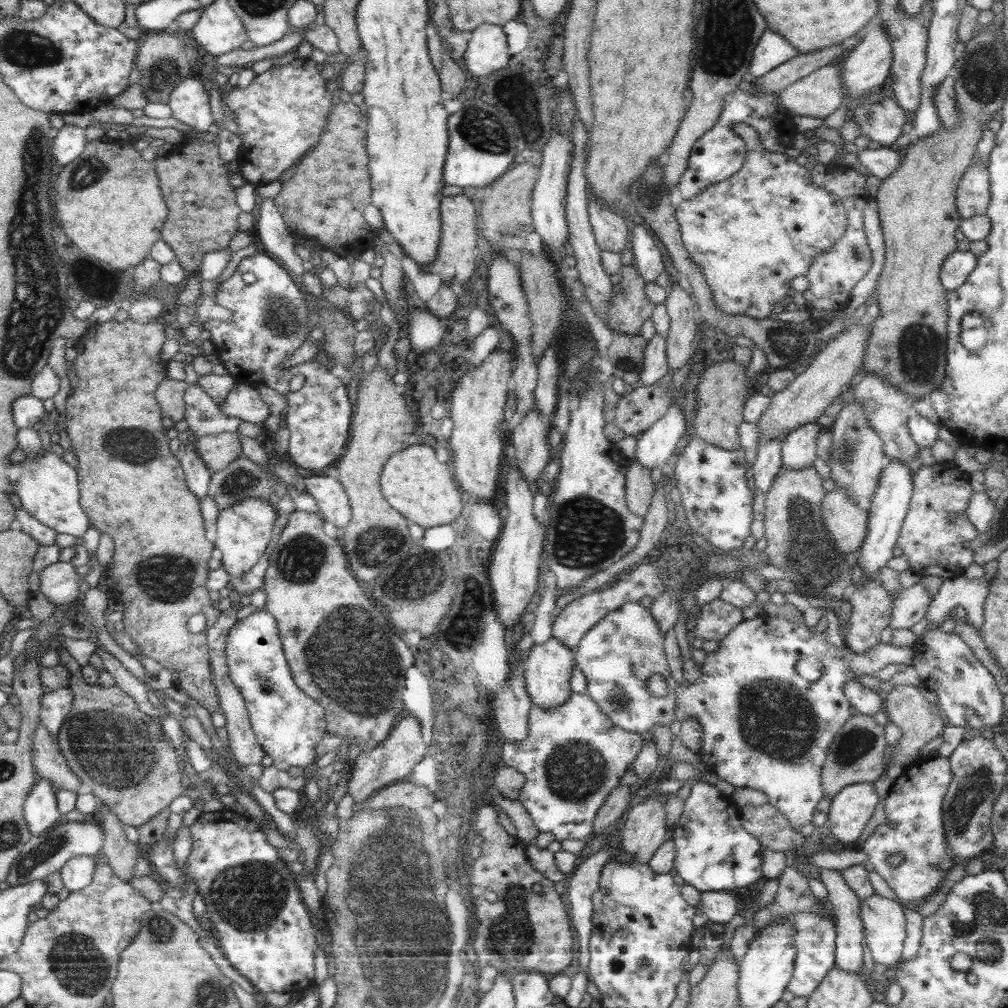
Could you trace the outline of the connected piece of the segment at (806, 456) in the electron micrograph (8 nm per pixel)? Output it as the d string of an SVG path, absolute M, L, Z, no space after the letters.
M817 422L804 424L782 441L782 469L803 470L812 467L817 458L817 438L821 428Z

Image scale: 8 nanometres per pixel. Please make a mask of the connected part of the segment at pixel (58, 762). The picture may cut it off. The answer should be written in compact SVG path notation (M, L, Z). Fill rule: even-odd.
M42 722L34 732L31 758L39 776L52 781L54 788L70 790L81 797L82 782L68 766L57 740L50 736L48 728Z

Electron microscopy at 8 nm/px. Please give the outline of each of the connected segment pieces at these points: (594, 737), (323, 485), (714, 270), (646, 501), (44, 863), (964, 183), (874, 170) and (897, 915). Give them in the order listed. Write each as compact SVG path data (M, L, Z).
M573 692L564 704L550 710L533 705L528 716L528 736L518 744L503 742L498 751L506 767L526 776L526 784L518 800L528 811L536 829L552 832L560 842L566 839L585 842L593 835L593 821L598 810L620 784L620 778L637 758L644 742L639 734L614 726L586 693Z
M310 476L305 488L320 507L325 520L336 526L337 531L348 524L352 509L348 495L338 480L328 476Z
M746 123L734 125L735 134L746 145L746 160L742 168L722 182L715 182L696 196L682 200L675 208L681 239L690 258L701 268L712 292L714 304L724 314L744 314L754 318L769 318L774 304L792 293L790 282L796 276L808 274L812 260L818 254L830 252L848 228L848 213L840 195L812 183L810 166L802 166L784 154L766 150L754 128Z
M634 459L626 476L626 504L632 514L644 518L648 514L650 502L652 502L652 496L655 492L651 472L637 464L637 460Z
M91 820L86 822L68 822L68 824L60 824L58 822L39 836L33 836L27 844L24 844L16 861L13 862L6 880L12 887L44 879L48 874L60 871L63 864L74 856L100 856L104 842L105 833L100 826L94 824Z
M974 161L966 168L966 174L962 176L956 192L958 214L963 219L986 215L991 199L988 168L974 164Z
M896 147L866 148L856 155L860 163L876 178L888 178L900 166L901 150Z
M874 894L864 900L860 900L860 918L863 922L863 935L867 958L871 965L880 964L892 969L902 962L903 945L906 938L906 917L902 905L890 898L884 898Z

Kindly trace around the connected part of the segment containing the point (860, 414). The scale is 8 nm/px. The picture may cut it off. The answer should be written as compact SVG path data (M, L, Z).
M847 398L846 406L833 420L830 429L832 434L832 445L830 445L830 459L826 466L830 470L830 479L836 483L836 488L842 488L848 498L862 510L868 510L871 498L879 486L879 481L884 470L890 464L890 458L884 454L884 442L874 432L864 410L859 403L852 402Z

